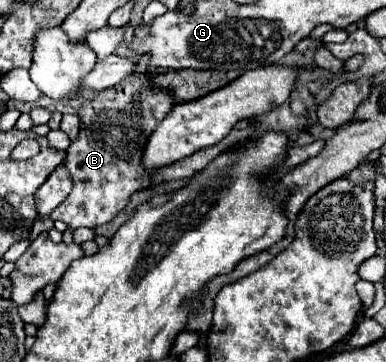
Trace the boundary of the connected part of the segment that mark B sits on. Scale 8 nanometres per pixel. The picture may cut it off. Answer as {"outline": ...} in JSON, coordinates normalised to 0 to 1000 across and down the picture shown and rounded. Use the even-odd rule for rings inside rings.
{"outline":[[[337,207],[306,240],[264,251],[244,279],[207,301],[207,373],[171,417],[171,461],[192,494],[181,539],[124,599],[161,605],[176,627],[254,627],[295,605],[337,539],[389,506],[389,472],[363,461],[363,428],[394,356],[451,296],[440,257],[389,251],[389,224]]]}

